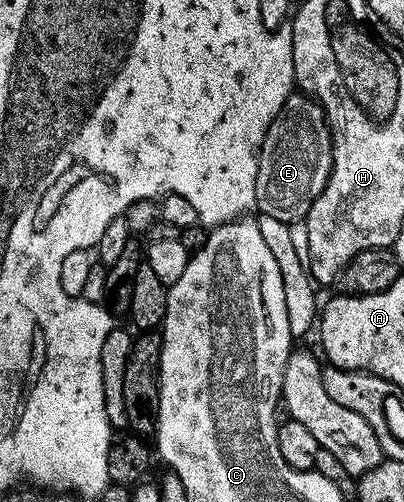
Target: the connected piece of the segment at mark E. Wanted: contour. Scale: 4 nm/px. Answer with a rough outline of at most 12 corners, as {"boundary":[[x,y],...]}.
{"boundary":[[292,92],[258,151],[256,206],[305,219],[332,172],[317,98]]}

